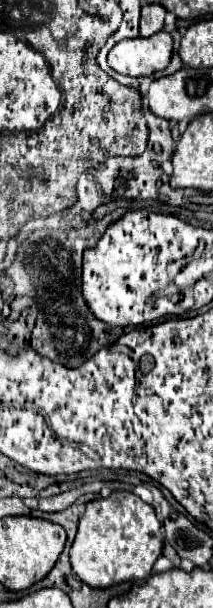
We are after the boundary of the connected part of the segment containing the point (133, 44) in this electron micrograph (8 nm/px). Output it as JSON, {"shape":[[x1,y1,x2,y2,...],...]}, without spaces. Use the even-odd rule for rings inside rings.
{"shape":[[161,30,149,38,133,38,117,42,107,60,109,66,125,76,149,76,153,72,165,70,171,62,173,38,169,32]]}

